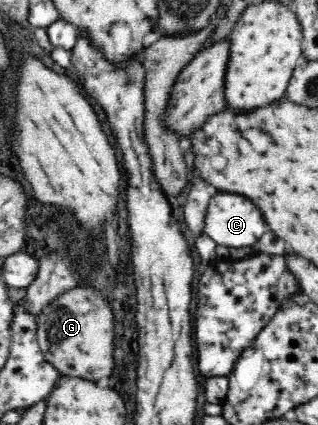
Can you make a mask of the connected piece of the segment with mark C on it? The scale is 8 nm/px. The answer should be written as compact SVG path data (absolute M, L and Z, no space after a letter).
M218 193L210 199L210 205L206 207L206 231L217 245L228 248L245 248L256 243L266 233L266 221L262 219L262 213L254 207L254 203L242 195L232 193Z

